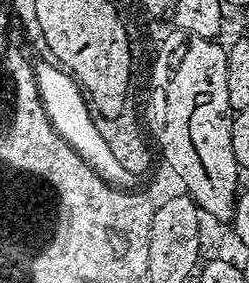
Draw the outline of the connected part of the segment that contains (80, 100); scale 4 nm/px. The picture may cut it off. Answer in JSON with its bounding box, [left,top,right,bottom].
[34,62,141,192]

